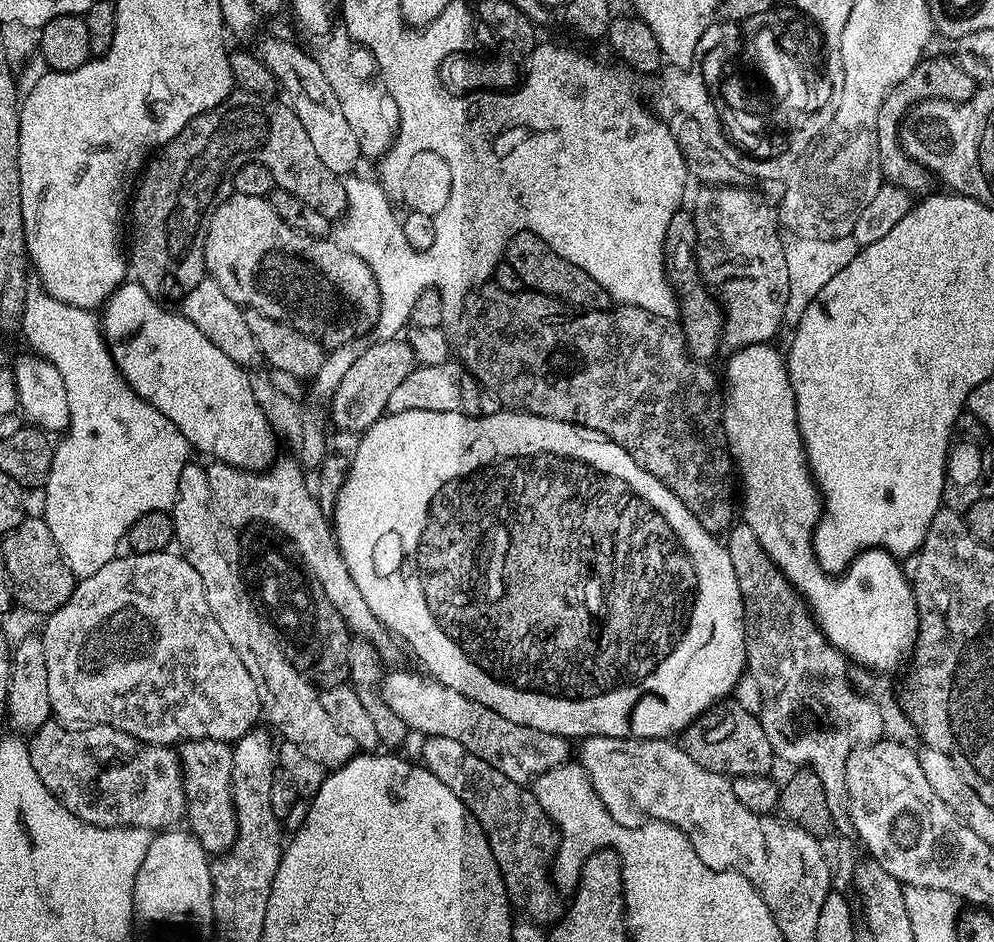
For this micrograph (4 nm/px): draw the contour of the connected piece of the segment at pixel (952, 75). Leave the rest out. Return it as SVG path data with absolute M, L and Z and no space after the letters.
M951 55L930 56L921 59L920 64L914 66L912 73L902 78L902 82L898 82L898 86L894 86L890 94L886 94L878 110L878 154L883 179L913 194L929 191L930 173L928 169L921 168L919 164L909 160L904 149L900 147L900 121L918 100L969 100L978 87L976 80L970 78L970 74L966 74L966 70L962 70L962 66L956 63Z

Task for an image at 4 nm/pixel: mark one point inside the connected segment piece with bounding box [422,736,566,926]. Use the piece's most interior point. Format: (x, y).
(524, 839)

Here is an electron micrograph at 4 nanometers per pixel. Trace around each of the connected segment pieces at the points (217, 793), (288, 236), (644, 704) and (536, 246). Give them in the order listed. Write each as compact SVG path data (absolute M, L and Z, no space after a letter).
M185 740L179 745L184 769L184 793L188 799L186 828L209 854L228 852L236 841L238 822L232 801L232 744L222 740Z
M233 194L227 200L222 201L218 206L218 210L214 210L214 214L208 223L208 233L206 234L204 266L207 275L214 282L218 282L218 286L222 286L226 298L230 298L245 309L253 308L275 320L285 320L287 324L292 324L302 334L311 336L313 340L317 340L319 344L324 345L325 349L328 350L340 348L343 344L353 343L357 338L360 338L356 336L362 335L363 332L371 333L380 313L378 282L372 273L373 268L357 256L357 254L352 254L350 250L343 249L342 246L336 244L335 239L325 238L323 236L307 236L301 232L294 231L282 218L278 218L278 214L274 210L272 203L263 196Z
M406 410L405 412L388 412L381 416L362 433L359 440L360 445L357 446L356 453L351 453L348 474L337 496L336 509L330 517L336 544L350 570L350 578L354 578L358 590L362 590L362 598L366 598L370 610L374 610L376 617L384 623L393 637L401 641L404 639L412 647L413 654L424 663L423 671L442 686L450 686L450 690L458 690L458 694L466 694L466 698L474 698L474 702L482 702L482 706L490 706L490 710L502 714L502 718L510 718L510 722L518 722L522 726L530 726L546 734L569 738L613 736L623 740L662 740L683 733L684 729L691 726L701 714L707 712L713 705L721 703L735 689L740 677L745 675L747 642L744 640L744 607L742 594L738 590L738 578L734 574L734 565L730 562L727 547L721 541L719 544L716 541L719 539L704 529L696 515L661 480L654 478L654 474L642 470L642 466L638 466L638 462L634 462L634 458L630 458L630 454L626 454L622 446L618 446L600 432L589 428L579 428L577 424L558 422L515 410L497 410L487 414Z
M519 232L510 238L508 248L504 251L504 260L514 266L518 278L522 278L525 289L541 292L553 296L556 300L563 300L565 304L576 310L589 312L607 312L613 307L614 301L586 270L574 266L574 262L566 262L558 250L554 250L544 239L533 232Z

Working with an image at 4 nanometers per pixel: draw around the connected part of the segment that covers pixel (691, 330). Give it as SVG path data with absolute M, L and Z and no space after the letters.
M681 210L670 218L670 226L666 226L664 254L668 267L666 275L671 280L673 289L678 293L680 301L678 320L684 330L688 354L693 360L712 362L716 351L721 351L722 348L724 309L720 307L720 301L712 295L708 285L700 277L699 271L690 266L690 258L695 257L696 254L696 227L692 221L691 211Z

